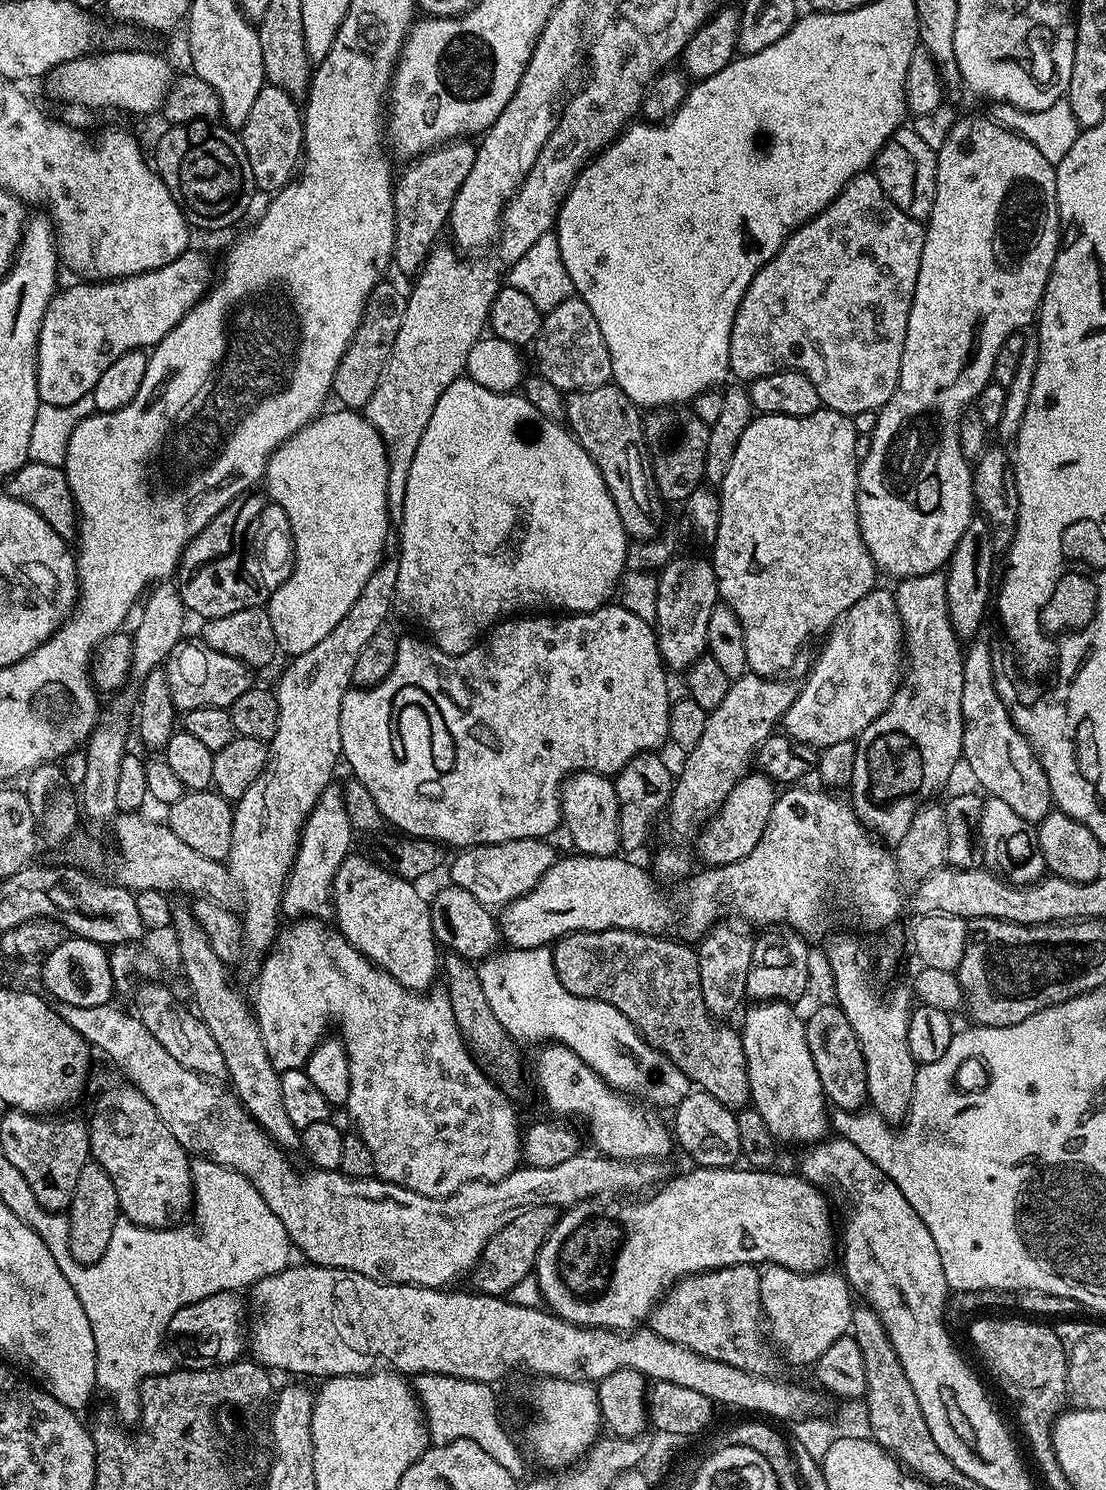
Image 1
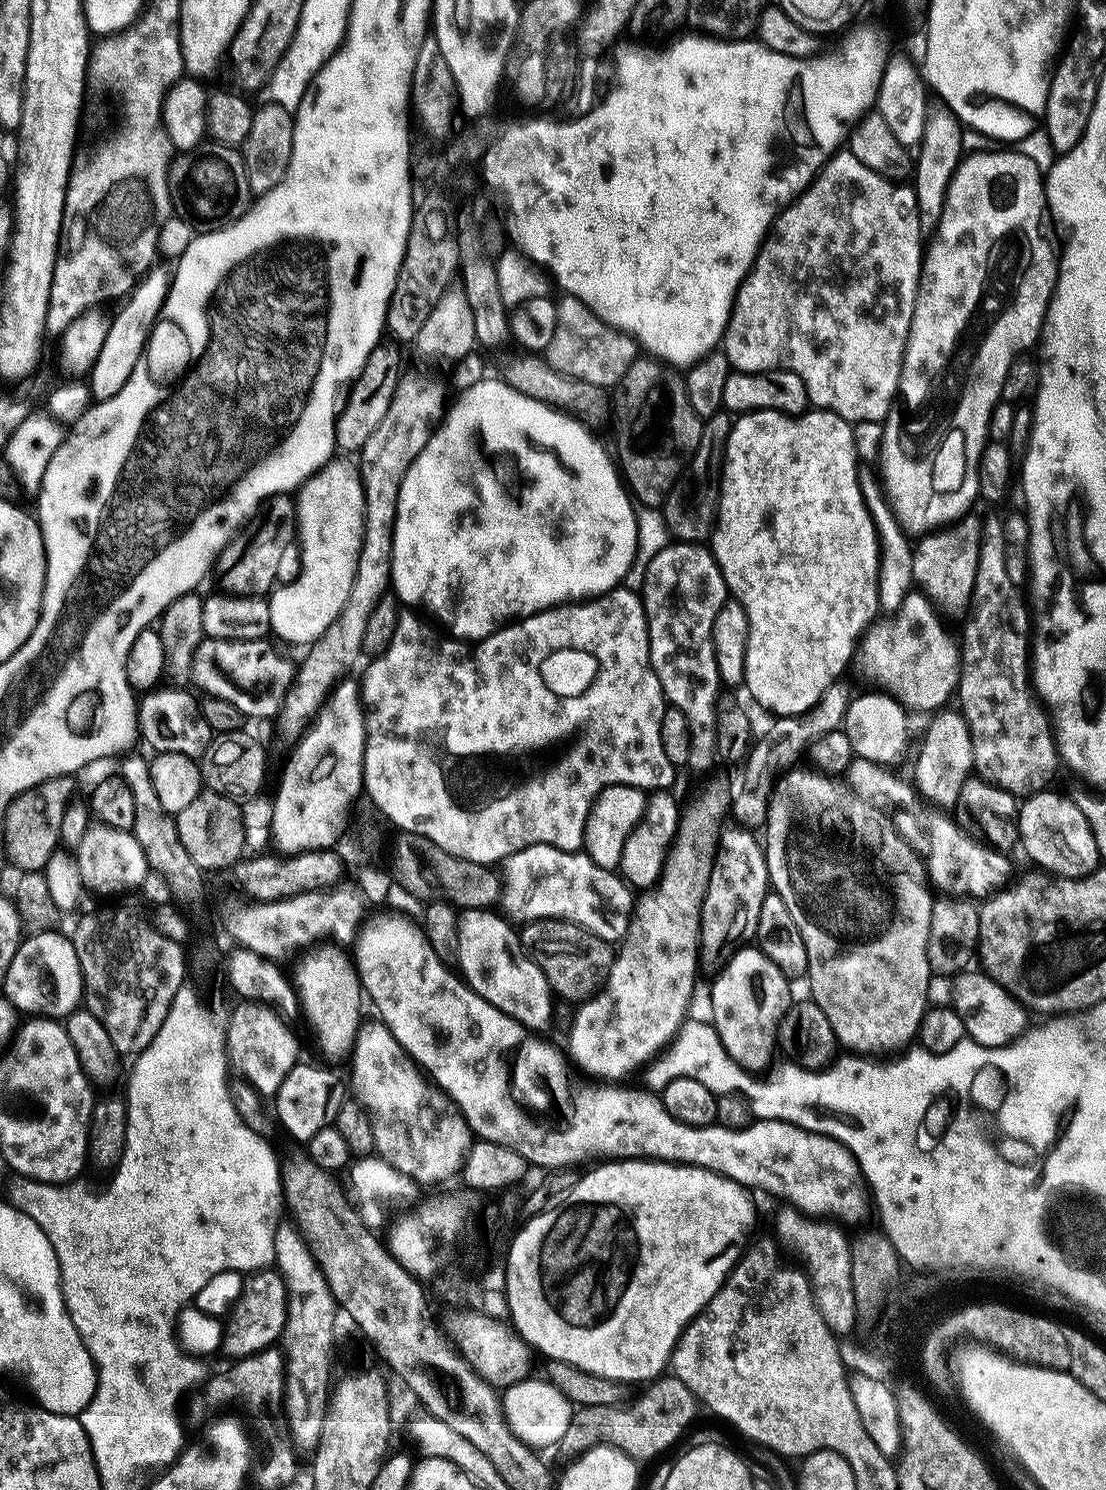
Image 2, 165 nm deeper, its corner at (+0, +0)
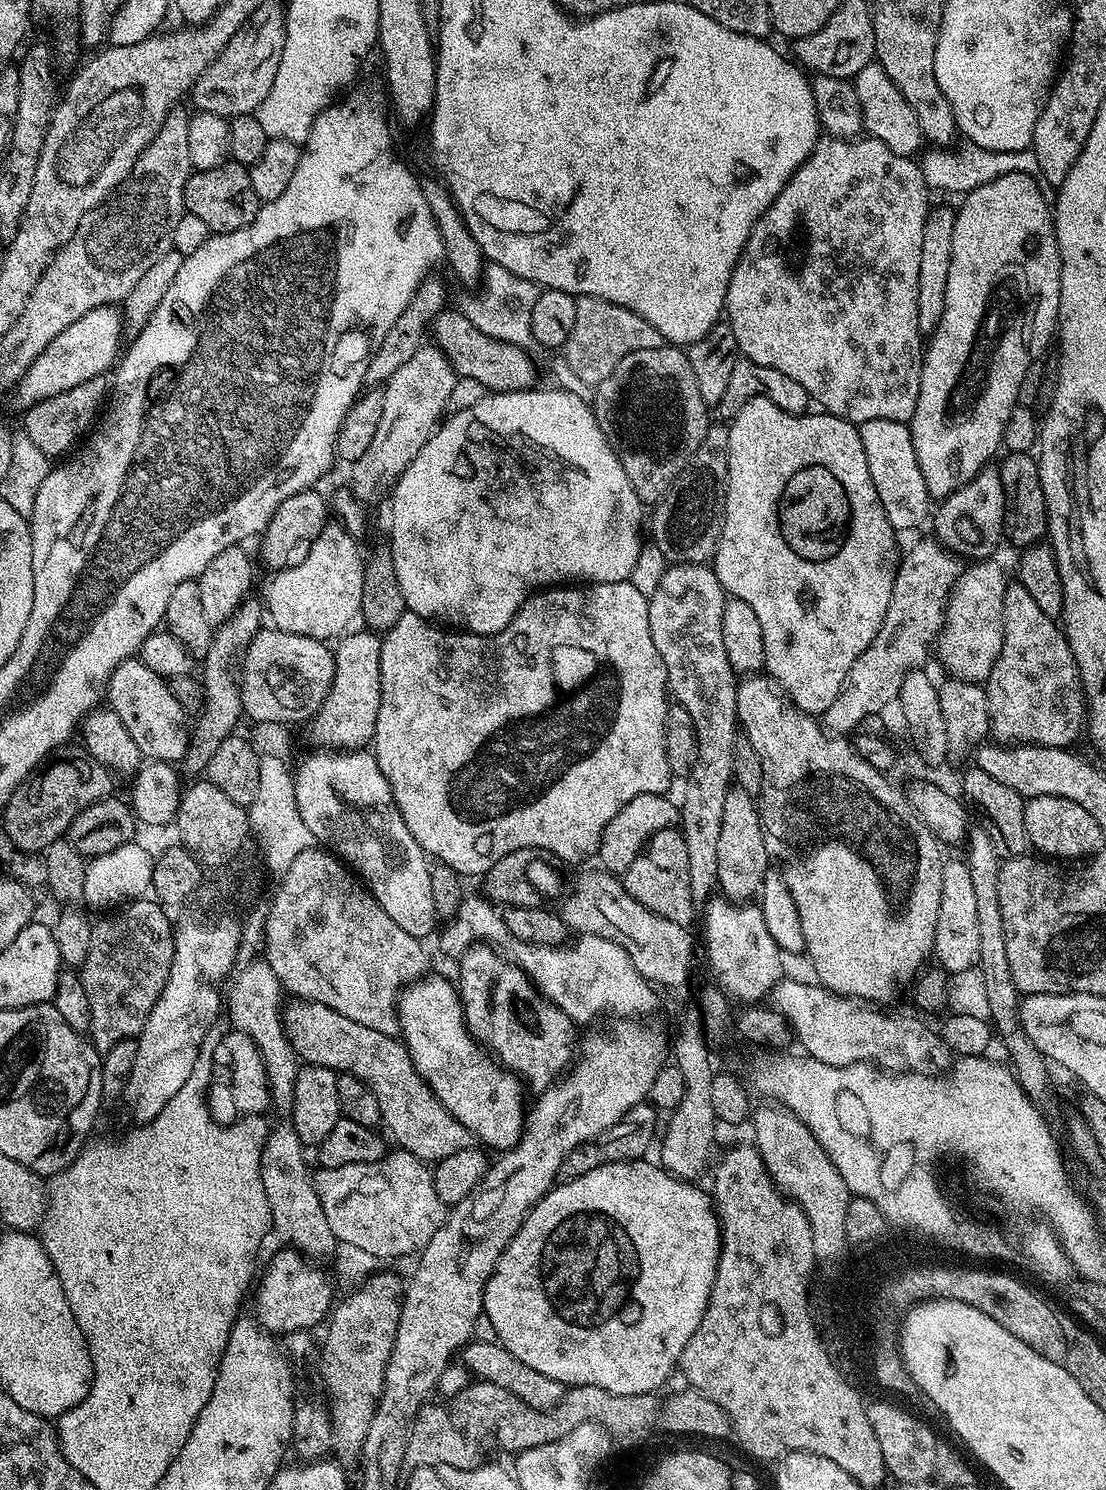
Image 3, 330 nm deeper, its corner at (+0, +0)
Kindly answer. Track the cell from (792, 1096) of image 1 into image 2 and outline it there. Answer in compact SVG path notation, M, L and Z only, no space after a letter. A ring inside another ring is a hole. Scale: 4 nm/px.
M745 946L736 951L735 955L731 957L723 970L713 980L716 981L712 984L712 1016L710 1015L710 1020L711 1023L716 1025L716 1033L722 1042L722 1046L730 1054L730 1058L734 1058L734 1062L738 1062L747 1072L753 1074L763 1073L763 1068L771 1062L772 1055L776 1052L776 1040L778 1044L778 1037L781 1035L780 1023L782 1022L784 1015L788 1013L789 1008L791 1008L794 1003L792 988L788 985L791 984L789 977L785 976L782 970L778 970L778 966L774 966L774 962L770 962L770 958L766 958L766 954L760 951L759 947Z

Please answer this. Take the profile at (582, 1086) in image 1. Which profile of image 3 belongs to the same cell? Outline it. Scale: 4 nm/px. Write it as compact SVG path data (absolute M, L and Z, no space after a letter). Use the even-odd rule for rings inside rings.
M432 975L421 976L401 992L399 1035L417 1073L446 1111L485 1149L497 1148L503 1154L520 1143L526 1121L525 1085L520 1077L501 1068L470 1034L457 985Z

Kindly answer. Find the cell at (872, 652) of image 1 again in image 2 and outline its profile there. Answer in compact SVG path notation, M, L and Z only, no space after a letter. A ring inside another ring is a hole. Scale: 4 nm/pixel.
M912 590L905 600L898 606L896 612L881 615L868 625L863 636L858 641L858 655L855 657L855 667L860 667L860 672L873 684L873 689L892 696L904 708L913 712L935 713L943 709L948 699L953 699L960 683L960 658L961 649L952 645L940 622L932 603L927 596L919 590Z

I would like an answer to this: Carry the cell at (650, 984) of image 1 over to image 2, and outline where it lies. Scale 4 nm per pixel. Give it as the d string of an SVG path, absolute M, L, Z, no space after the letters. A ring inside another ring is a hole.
M534 920L523 925L518 932L520 944L546 974L553 993L564 1000L583 1002L599 993L610 969L609 941L586 931L568 920Z

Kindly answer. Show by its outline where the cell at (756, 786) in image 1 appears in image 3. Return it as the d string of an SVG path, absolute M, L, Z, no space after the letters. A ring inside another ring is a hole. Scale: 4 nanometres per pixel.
M935 538L920 540L909 552L905 551L901 555L900 563L896 565L894 590L890 594L890 606L886 610L886 618L882 618L882 626L874 642L870 642L870 646L866 646L866 650L858 654L854 666L850 666L842 690L838 690L838 698L834 698L834 702L830 702L830 706L822 713L825 732L831 732L833 736L847 737L848 732L855 733L860 728L858 726L863 720L870 719L875 712L882 711L887 704L897 703L897 696L902 690L902 682L905 681L906 676L911 671L923 669L927 665L928 655L931 652L933 655L937 647L940 631L944 628L944 613L948 607L948 597L951 596L952 587L958 582L961 571L961 557L949 548L945 548Z

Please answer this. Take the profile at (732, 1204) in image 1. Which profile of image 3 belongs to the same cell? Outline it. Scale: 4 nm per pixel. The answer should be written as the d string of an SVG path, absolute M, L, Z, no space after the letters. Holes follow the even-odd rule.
M641 1158L614 1162L598 1166L598 1170L590 1170L590 1174L579 1176L576 1180L557 1183L524 1217L523 1226L501 1254L484 1291L483 1315L494 1326L500 1345L510 1350L518 1362L526 1362L530 1370L538 1370L540 1374L546 1374L566 1386L593 1384L614 1394L656 1392L667 1382L668 1375L677 1371L683 1348L702 1322L708 1299L711 1298L712 1283L720 1264L720 1217L716 1214L711 1195L705 1189L703 1192L695 1188L695 1183L680 1179L665 1171L659 1163L651 1164L650 1161Z

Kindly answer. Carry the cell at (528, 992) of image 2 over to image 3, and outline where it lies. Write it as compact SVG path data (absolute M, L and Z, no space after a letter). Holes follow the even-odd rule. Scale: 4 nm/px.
M473 944L459 960L458 991L470 1034L488 1049L501 1068L520 1077L531 1091L533 1088L533 1093L539 1094L557 1083L577 1055L578 1025L541 996L527 974L505 960L495 948Z

